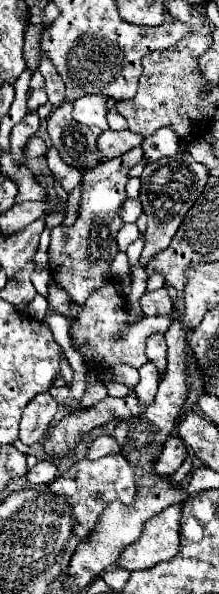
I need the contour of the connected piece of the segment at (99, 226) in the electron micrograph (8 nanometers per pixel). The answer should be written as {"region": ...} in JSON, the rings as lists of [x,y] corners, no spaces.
{"region":[[[133,148],[127,154],[107,160],[99,164],[93,170],[87,170],[83,174],[83,194],[81,194],[81,208],[79,218],[73,226],[59,226],[51,230],[51,242],[49,242],[49,272],[55,284],[61,284],[69,292],[71,302],[85,304],[85,300],[105,284],[105,280],[111,280],[113,274],[109,270],[115,254],[117,254],[117,232],[121,228],[119,210],[125,202],[125,184],[127,184],[127,172],[131,166],[143,162],[143,150]]]}

